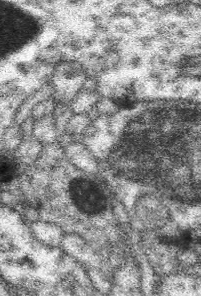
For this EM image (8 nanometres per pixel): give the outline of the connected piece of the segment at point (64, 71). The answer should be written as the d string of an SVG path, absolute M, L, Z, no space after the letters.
M63 61L57 65L50 79L50 97L53 97L56 103L62 100L71 101L79 91L86 87L88 80L90 79L85 75L83 67L79 67L77 61L71 61L71 63Z

